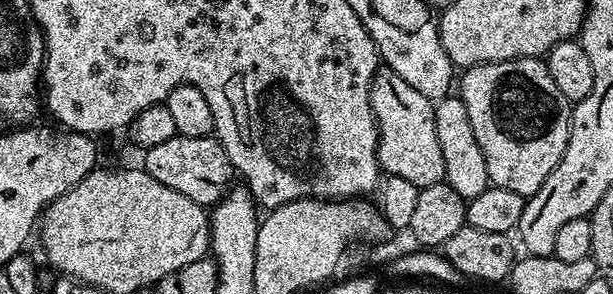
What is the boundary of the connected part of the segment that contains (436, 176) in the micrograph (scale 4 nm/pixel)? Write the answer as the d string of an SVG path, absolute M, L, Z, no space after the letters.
M383 68L376 73L375 79L371 81L371 107L375 113L375 120L379 124L377 156L379 157L380 171L383 174L401 176L420 188L444 181L445 159L441 156L441 144L437 140L435 108L432 102L425 96L421 96L421 92L417 92L417 88L409 88L409 84L405 84L405 80L401 80L401 76Z

